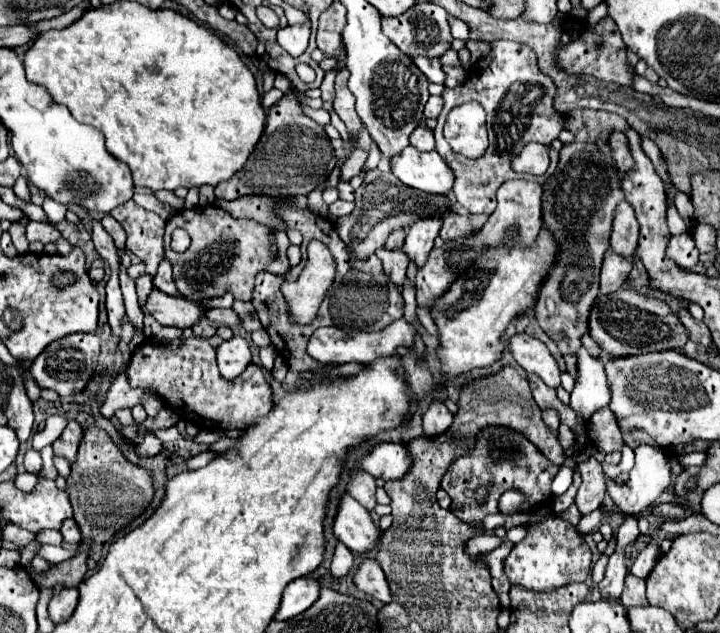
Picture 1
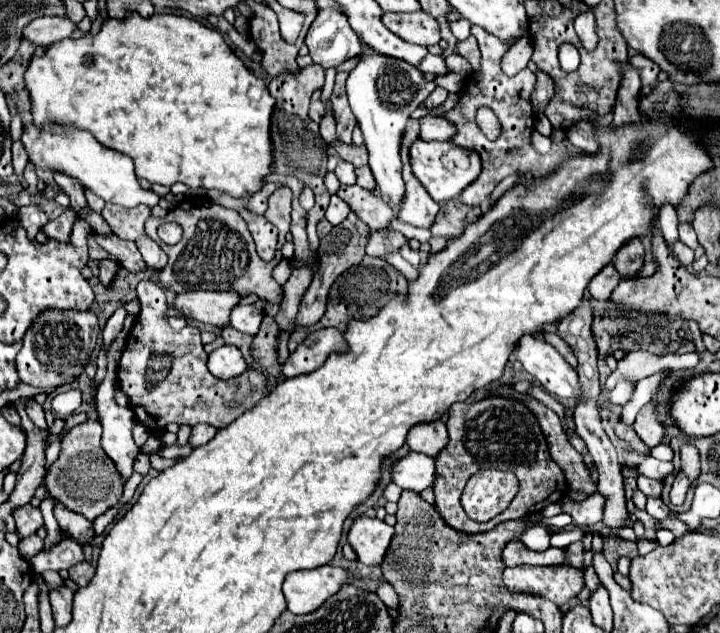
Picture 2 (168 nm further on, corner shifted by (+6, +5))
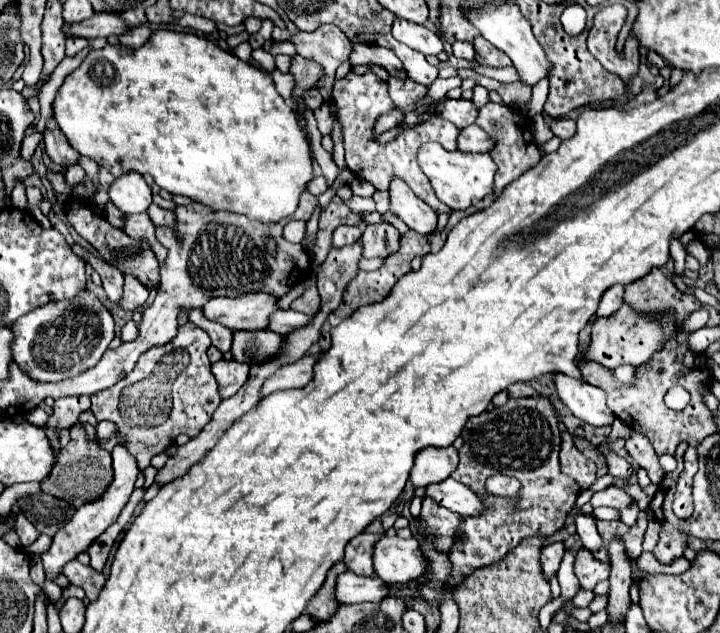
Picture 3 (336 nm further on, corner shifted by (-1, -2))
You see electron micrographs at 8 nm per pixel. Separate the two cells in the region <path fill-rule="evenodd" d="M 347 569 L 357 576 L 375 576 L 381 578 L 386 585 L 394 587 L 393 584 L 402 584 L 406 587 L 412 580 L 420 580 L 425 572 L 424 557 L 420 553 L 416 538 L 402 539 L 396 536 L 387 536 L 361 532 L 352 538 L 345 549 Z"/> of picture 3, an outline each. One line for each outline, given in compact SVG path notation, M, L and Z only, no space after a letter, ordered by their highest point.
M361 532L352 538L345 549L343 561L347 569L357 576L375 576L373 563L374 543L379 540L379 534Z
M379 535L379 540L374 543L373 563L376 577L381 578L386 585L402 584L406 587L412 580L420 580L425 572L424 557L420 553L416 538L402 539L396 536Z

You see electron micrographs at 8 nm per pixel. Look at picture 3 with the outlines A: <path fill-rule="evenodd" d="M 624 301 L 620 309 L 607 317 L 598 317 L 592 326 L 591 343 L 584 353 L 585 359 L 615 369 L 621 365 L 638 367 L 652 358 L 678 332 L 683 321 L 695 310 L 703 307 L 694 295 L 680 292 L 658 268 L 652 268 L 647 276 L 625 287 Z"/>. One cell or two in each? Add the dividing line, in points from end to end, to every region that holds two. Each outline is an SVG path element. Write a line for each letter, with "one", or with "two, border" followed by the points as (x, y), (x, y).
A: two, border (625, 302), (637, 311), (661, 312), (671, 310), (675, 314), (676, 327), (678, 329)

